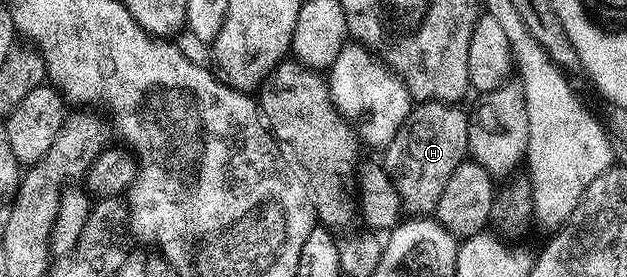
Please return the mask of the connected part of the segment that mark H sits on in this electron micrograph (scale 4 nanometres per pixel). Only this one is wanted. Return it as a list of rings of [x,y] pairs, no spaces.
[[[425,101],[416,104],[405,123],[393,135],[393,139],[382,150],[381,164],[389,179],[397,187],[404,208],[413,215],[434,214],[449,175],[468,156],[469,127],[468,110],[459,109],[458,104],[445,101]]]

